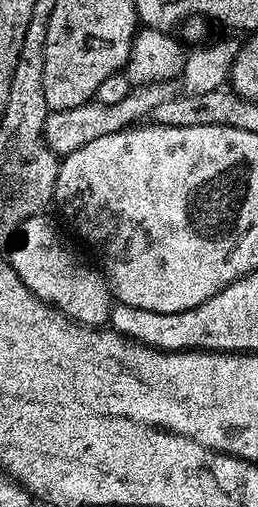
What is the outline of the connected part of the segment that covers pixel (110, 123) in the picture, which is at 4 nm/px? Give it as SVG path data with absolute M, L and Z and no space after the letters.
M144 85L137 91L124 95L120 103L111 105L87 103L64 111L47 112L44 140L47 147L58 154L59 158L66 157L72 151L80 151L80 147L92 143L92 139L101 139L103 135L118 133L121 129L131 128L143 119L149 118L153 109L167 97L167 90L163 86Z

